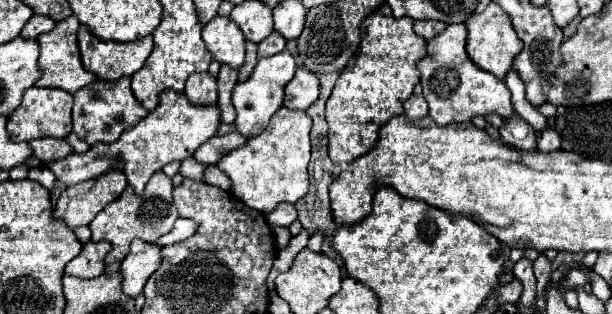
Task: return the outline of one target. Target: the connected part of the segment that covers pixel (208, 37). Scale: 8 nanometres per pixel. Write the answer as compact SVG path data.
M215 16L209 24L203 26L203 42L209 54L219 62L231 68L241 68L245 58L245 40L239 28L231 18Z

